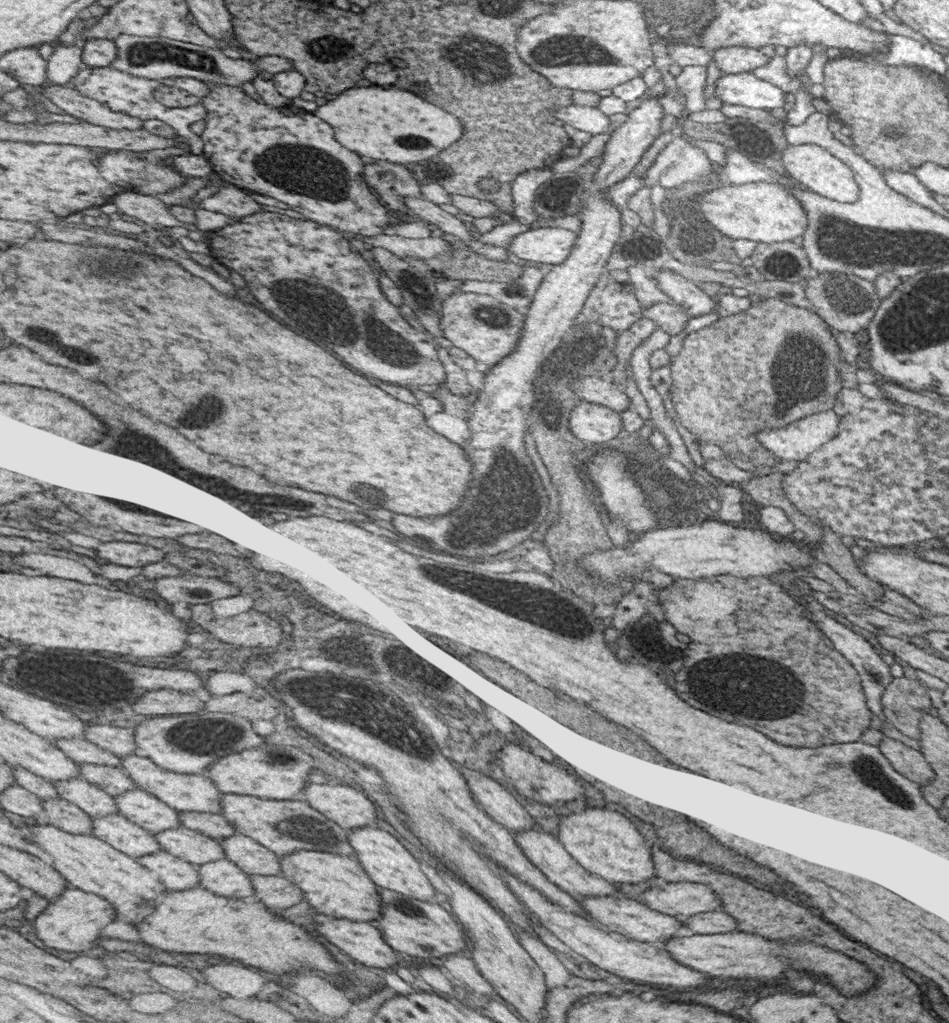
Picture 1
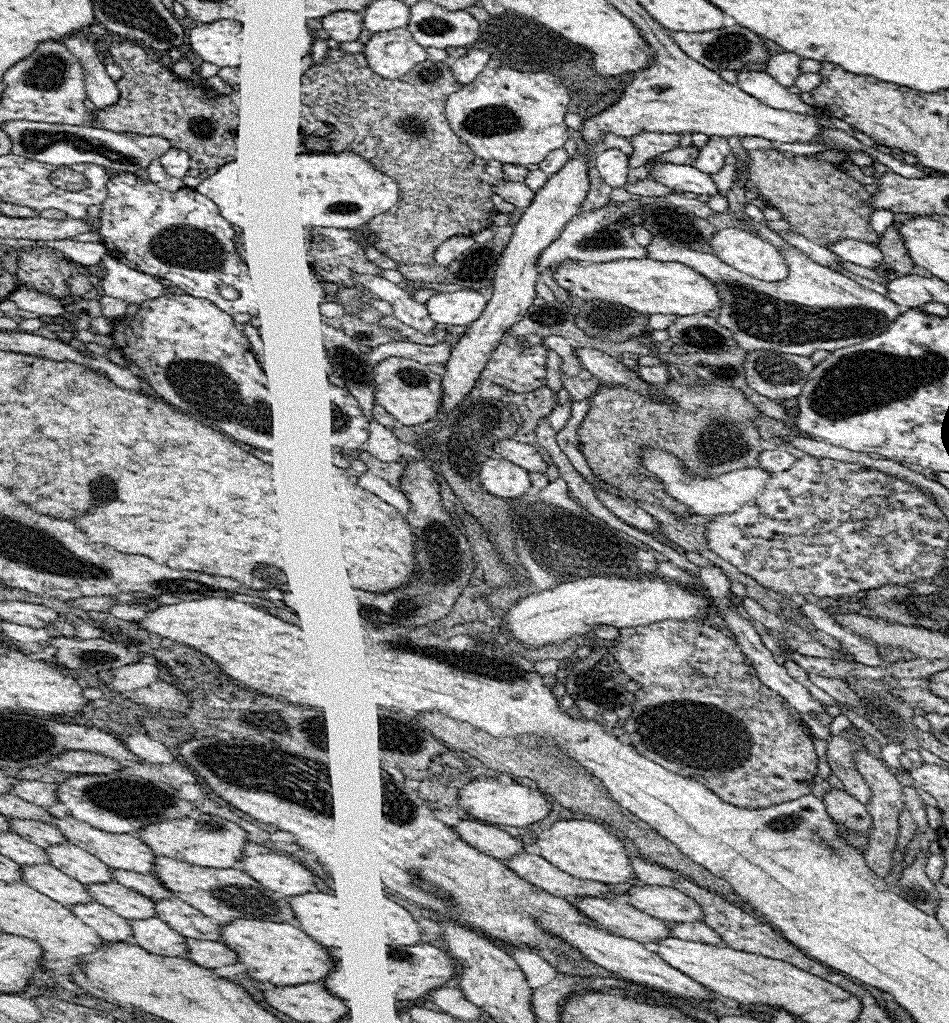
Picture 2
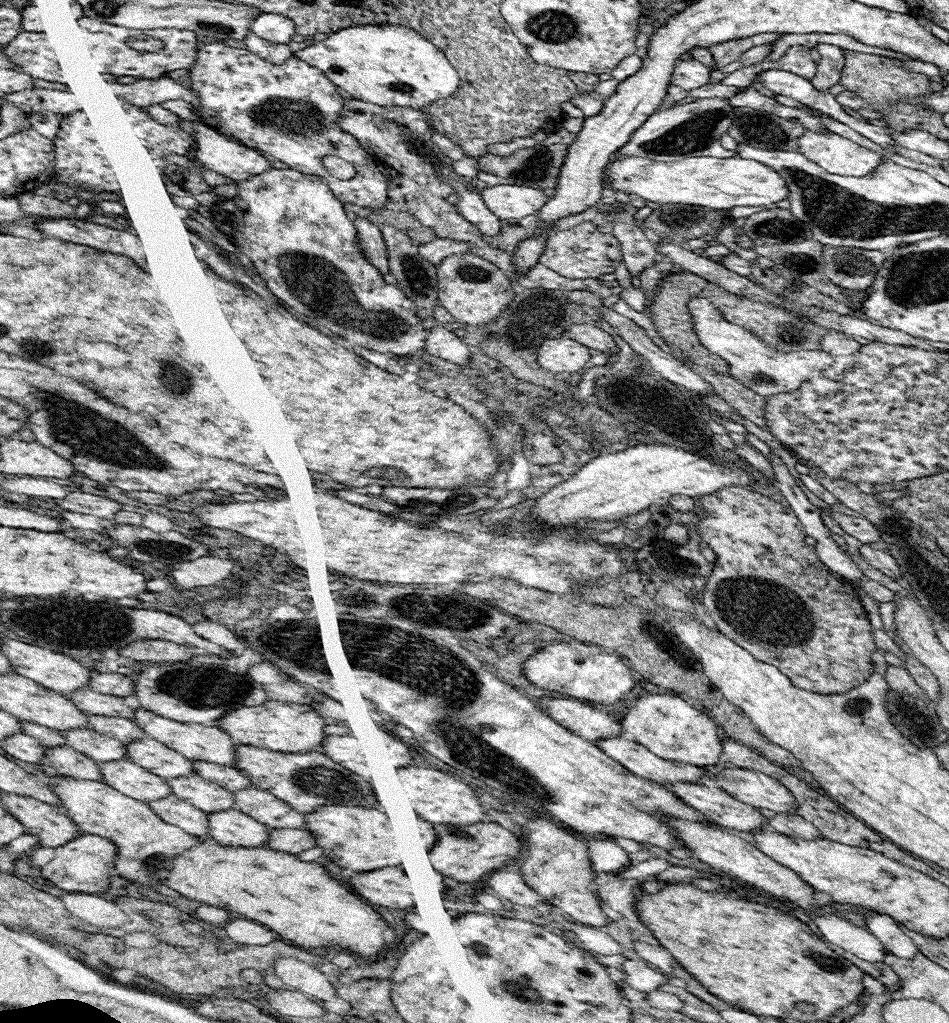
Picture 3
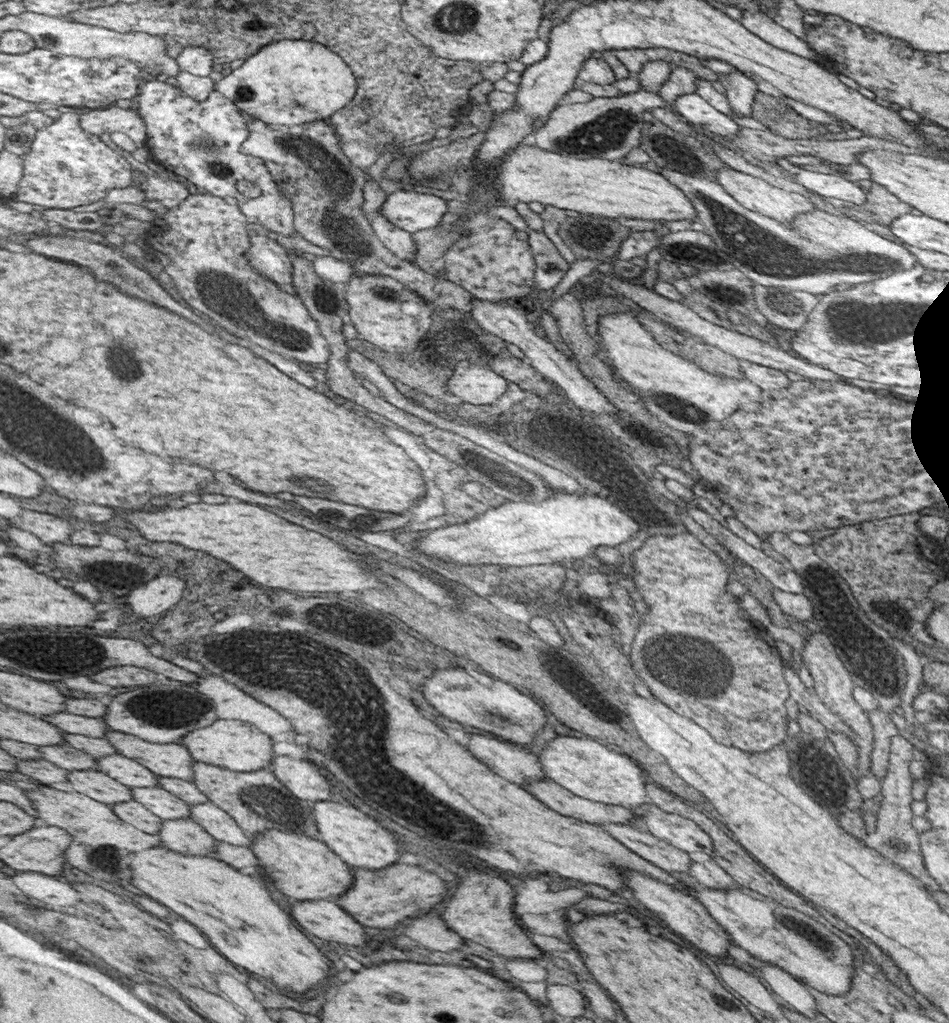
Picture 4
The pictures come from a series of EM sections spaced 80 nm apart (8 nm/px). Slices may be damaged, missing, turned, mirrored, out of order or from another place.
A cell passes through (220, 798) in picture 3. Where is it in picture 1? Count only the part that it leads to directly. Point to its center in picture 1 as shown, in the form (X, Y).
(200, 849)

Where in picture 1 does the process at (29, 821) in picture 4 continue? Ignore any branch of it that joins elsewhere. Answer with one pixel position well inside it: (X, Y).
(27, 870)

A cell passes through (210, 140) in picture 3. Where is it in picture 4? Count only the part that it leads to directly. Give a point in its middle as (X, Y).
(171, 194)

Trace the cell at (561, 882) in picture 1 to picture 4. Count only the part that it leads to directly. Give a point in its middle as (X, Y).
(595, 813)

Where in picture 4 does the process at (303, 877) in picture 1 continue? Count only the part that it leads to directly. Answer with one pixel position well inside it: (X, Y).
(299, 868)

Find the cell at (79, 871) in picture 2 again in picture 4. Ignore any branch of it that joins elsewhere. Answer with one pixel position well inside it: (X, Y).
(126, 771)

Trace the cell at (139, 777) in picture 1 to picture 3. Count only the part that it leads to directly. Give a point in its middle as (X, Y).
(210, 743)

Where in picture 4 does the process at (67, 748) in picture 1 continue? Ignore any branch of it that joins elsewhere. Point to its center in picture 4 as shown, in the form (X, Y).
(94, 728)

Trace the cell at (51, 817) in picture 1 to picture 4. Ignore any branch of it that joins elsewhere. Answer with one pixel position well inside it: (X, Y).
(42, 771)

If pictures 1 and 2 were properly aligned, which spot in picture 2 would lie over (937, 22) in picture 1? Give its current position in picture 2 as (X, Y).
(854, 107)

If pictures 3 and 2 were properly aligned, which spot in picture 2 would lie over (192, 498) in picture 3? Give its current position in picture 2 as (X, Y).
(115, 600)

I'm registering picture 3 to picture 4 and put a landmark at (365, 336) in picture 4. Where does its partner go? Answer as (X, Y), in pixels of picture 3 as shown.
(458, 316)

